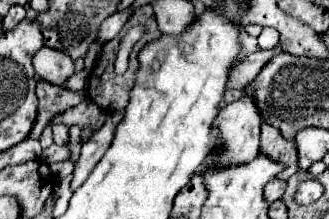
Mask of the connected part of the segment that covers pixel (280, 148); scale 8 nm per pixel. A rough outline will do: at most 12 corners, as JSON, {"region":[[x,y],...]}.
{"region":[[269,124],[261,126],[259,154],[285,164],[279,180],[297,170],[297,148]]}

